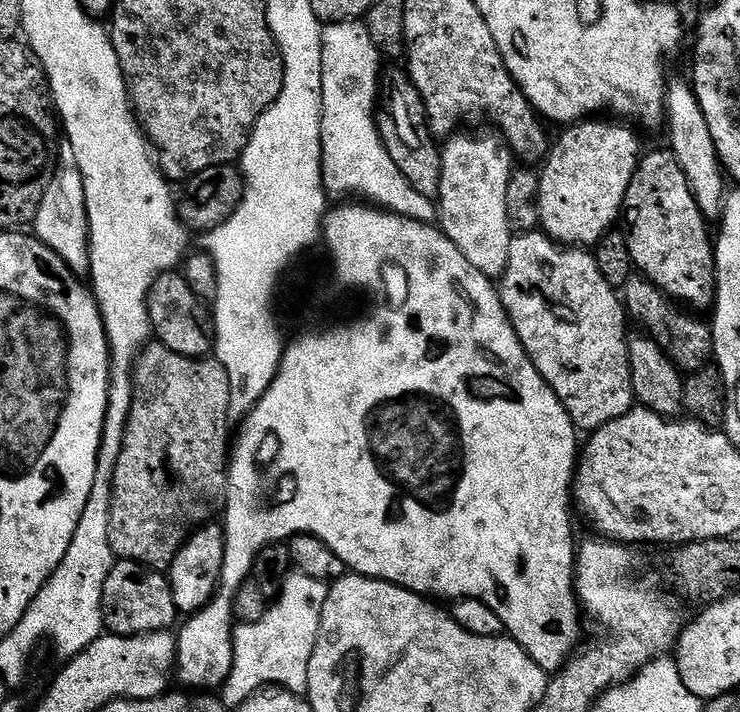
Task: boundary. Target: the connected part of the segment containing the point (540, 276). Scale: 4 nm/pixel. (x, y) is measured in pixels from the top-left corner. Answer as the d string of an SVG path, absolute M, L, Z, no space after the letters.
M543 230L517 232L509 242L504 272L498 277L498 291L504 313L508 315L508 321L518 334L530 362L554 390L558 402L562 402L577 429L597 428L633 407L624 305L617 289L611 288L606 278L602 278L591 251L559 244Z

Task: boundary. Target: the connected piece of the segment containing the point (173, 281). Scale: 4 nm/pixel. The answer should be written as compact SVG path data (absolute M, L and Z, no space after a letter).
M179 271L161 272L148 291L148 327L159 343L183 356L204 358L213 351L214 340L210 335L210 312L205 301L199 300L186 286Z

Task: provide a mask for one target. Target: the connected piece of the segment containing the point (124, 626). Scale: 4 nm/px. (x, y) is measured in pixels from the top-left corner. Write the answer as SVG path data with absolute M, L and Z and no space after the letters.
M117 559L102 582L100 603L102 624L109 633L137 636L143 632L163 632L171 629L178 609L172 597L172 585L163 571L139 564L136 560Z

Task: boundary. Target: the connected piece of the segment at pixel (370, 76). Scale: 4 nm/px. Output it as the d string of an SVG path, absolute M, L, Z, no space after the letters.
M339 20L333 24L325 23L320 30L322 38L322 110L320 111L320 182L324 186L325 193L332 192L336 198L344 198L347 192L353 192L353 197L363 198L365 201L371 202L373 205L379 206L390 212L397 212L400 216L409 216L412 220L422 220L432 222L437 219L437 205L431 199L424 197L414 187L410 186L410 182L406 182L406 178L402 174L402 170L398 170L398 166L394 166L394 162L390 158L390 154L386 154L386 146L382 142L382 138L376 129L376 117L374 109L378 104L378 77L382 71L382 57L378 49L374 46L374 42L370 42L370 34L366 30L366 26L359 20Z

